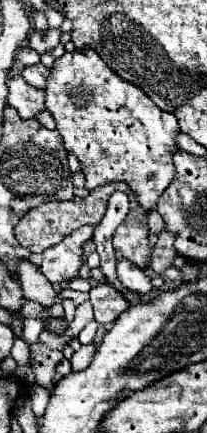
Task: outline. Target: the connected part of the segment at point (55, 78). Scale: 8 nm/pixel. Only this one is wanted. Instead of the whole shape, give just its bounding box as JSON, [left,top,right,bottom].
[45,49,179,209]

